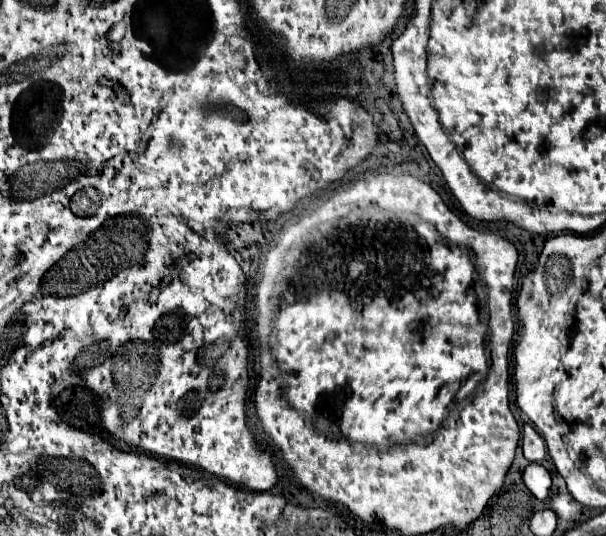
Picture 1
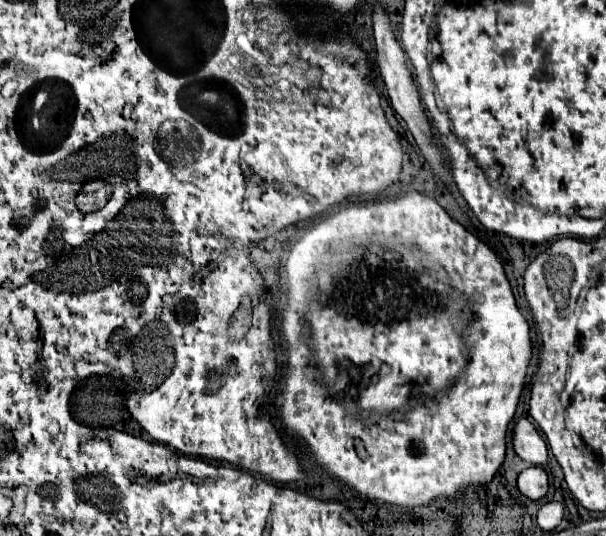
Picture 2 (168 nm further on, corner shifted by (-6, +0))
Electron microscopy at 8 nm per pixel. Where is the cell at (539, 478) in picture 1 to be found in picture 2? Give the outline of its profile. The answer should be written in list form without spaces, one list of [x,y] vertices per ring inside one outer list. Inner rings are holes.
[[[531,466],[527,470],[523,470],[517,478],[517,488],[523,496],[531,498],[531,500],[539,500],[547,494],[549,490],[549,478],[547,472],[541,466]]]

